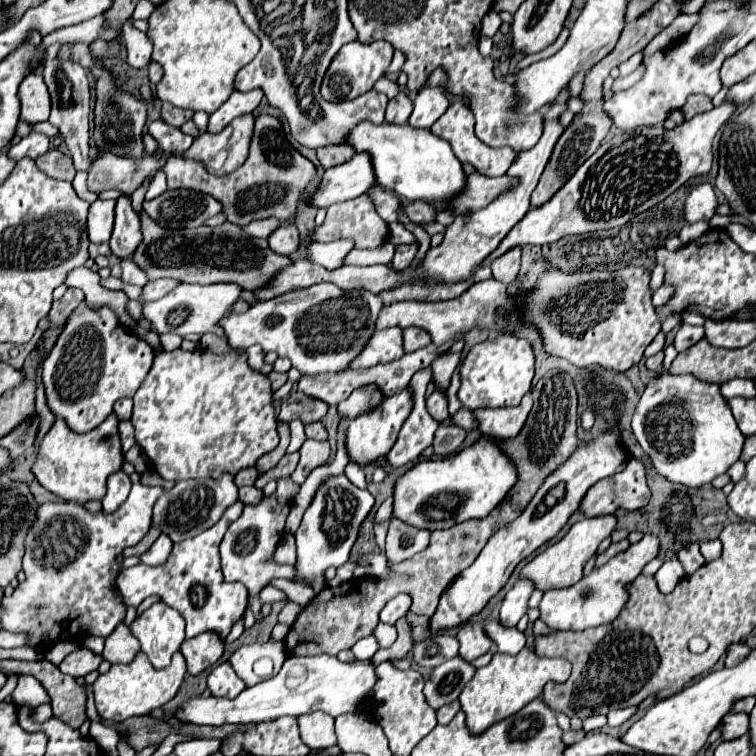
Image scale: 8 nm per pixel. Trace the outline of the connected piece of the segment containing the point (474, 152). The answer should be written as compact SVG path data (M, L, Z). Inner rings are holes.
M454 101L448 111L430 127L434 135L446 139L450 145L452 145L452 151L454 155L460 159L460 163L470 163L476 167L478 173L482 175L488 175L488 177L500 177L500 175L506 175L508 167L512 165L512 159L516 157L517 153L514 153L510 147L504 147L504 149L492 149L488 147L486 143L482 143L476 133L474 133L474 115L468 107L468 103L464 101Z

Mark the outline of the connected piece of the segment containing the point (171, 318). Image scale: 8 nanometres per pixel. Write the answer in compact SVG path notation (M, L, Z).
M180 283L174 291L164 295L158 301L144 305L144 317L152 321L158 333L176 333L176 335L190 335L190 333L216 333L224 337L224 329L220 327L220 319L230 311L230 307L240 299L242 287L236 283L212 283L212 285L190 285Z

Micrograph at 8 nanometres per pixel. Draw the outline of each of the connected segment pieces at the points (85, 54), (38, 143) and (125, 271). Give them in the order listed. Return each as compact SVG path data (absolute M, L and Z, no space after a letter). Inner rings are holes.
M76 43L64 45L60 50L60 57L69 57L73 61L88 67L96 77L96 115L94 115L94 141L98 147L108 149L120 157L132 157L134 161L140 161L146 157L144 153L144 141L142 141L142 129L146 123L146 107L144 103L136 101L134 95L124 91L114 91L114 79L108 71L100 67L100 63L92 63L92 55L88 51L88 44Z
M32 131L32 133L30 133L28 137L24 137L20 143L16 143L16 145L12 145L12 147L8 149L8 157L10 157L12 161L20 161L22 157L32 157L32 159L36 159L36 157L44 155L48 149L50 149L50 139L48 139L46 135L42 135L42 133Z
M130 258L120 261L122 269L121 280L124 283L144 287L149 281L144 271L142 271Z

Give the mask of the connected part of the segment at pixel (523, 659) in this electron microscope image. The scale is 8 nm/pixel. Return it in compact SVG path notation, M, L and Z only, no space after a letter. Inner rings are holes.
M524 647L518 655L494 653L492 661L478 669L472 681L460 693L462 711L466 713L466 727L472 735L484 733L494 723L518 713L532 699L542 695L542 689L548 681L562 683L570 675L570 663L566 659L548 659L538 657L532 649Z

